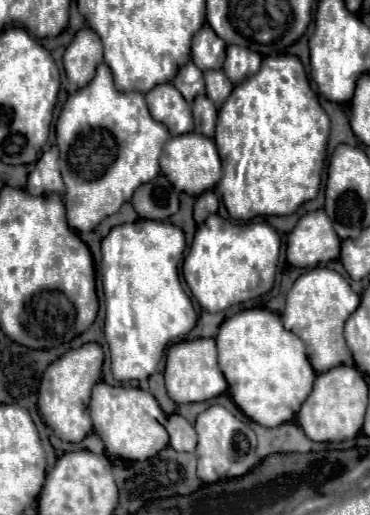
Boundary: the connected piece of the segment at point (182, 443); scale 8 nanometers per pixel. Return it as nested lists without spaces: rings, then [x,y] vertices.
[[[178,413],[166,415],[166,421],[162,421],[170,435],[170,447],[176,451],[194,451],[196,449],[196,433],[194,427]]]

